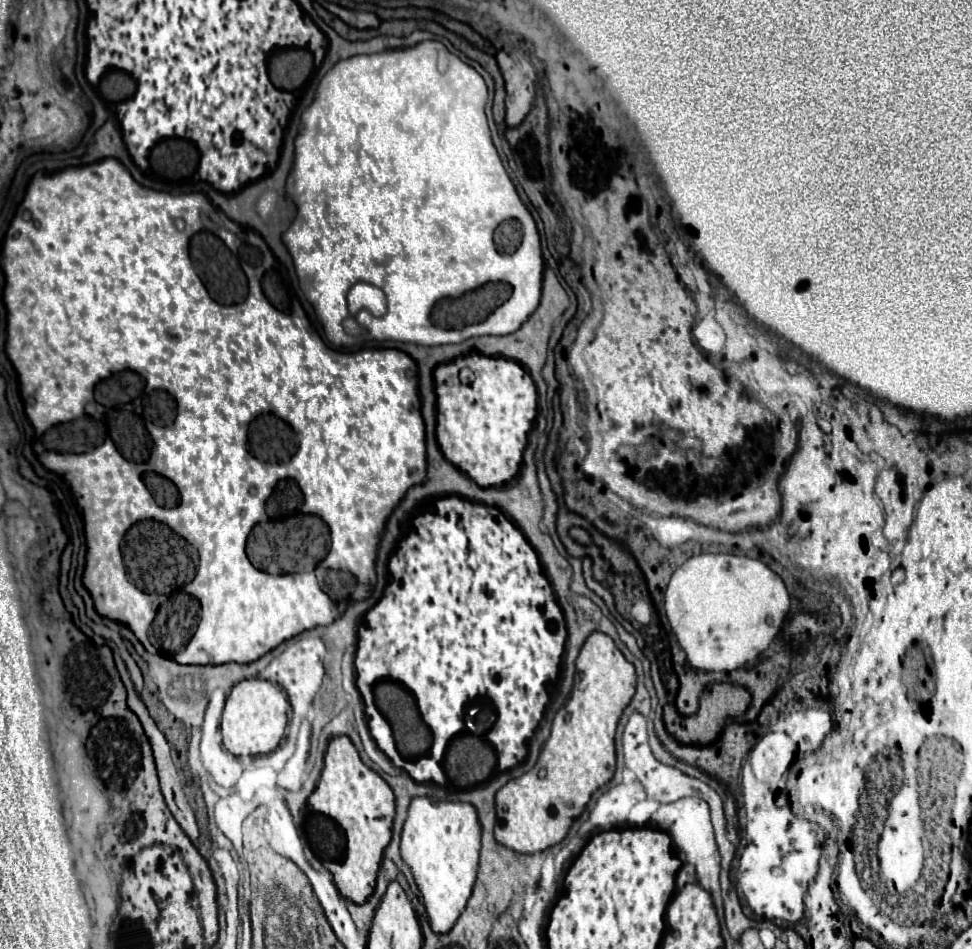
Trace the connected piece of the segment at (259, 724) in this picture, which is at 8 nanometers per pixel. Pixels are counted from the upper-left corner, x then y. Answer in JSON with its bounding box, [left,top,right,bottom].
[221,678,289,756]

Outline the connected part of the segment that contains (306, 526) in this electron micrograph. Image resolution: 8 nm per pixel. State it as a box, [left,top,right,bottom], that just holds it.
[247,516,329,574]

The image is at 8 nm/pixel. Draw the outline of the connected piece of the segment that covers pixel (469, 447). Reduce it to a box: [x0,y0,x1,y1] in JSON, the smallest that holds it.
[435,352,537,488]

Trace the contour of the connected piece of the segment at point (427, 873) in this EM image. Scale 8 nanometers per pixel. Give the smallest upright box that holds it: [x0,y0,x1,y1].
[401,796,481,932]

